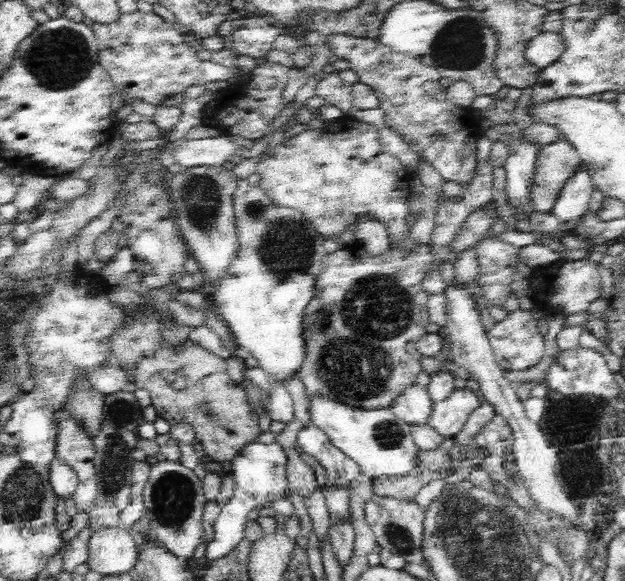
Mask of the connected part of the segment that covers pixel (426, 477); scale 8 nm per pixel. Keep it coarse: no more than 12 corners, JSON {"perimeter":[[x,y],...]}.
{"perimeter":[[417,453],[397,478],[373,478],[377,496],[415,503],[424,486],[451,476],[465,456]]}

